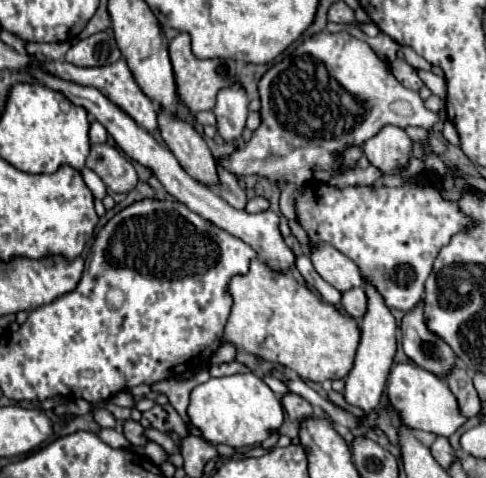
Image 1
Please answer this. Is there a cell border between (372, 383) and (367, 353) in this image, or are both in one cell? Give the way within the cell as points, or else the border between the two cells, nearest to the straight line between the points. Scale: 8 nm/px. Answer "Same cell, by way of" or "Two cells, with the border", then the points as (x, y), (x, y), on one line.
Same cell, by way of (364, 368)

